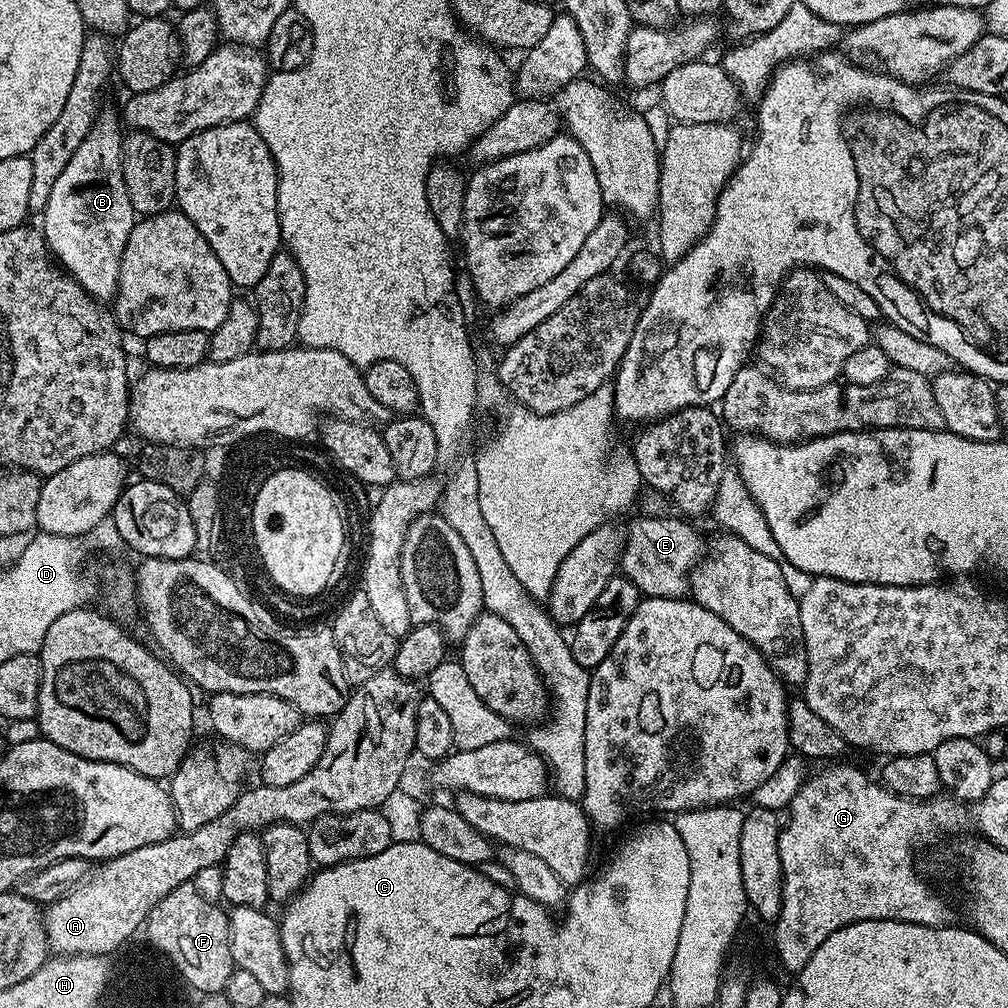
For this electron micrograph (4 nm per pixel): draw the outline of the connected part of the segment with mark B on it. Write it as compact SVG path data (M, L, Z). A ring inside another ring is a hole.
M108 110L101 111L86 138L82 138L82 146L74 150L74 158L70 158L58 182L54 182L42 213L48 251L97 302L108 302L115 297L122 250L126 250L126 238L130 238L130 230L138 219L123 182L120 128L122 120L117 113L115 116Z

